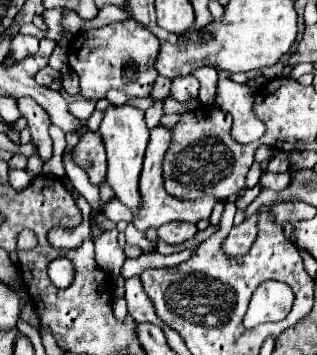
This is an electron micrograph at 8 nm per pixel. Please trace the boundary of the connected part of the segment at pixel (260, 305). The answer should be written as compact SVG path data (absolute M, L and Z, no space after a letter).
M265 281L251 297L249 309L245 313L243 325L257 327L269 321L281 321L293 307L293 291L285 287L285 283Z

